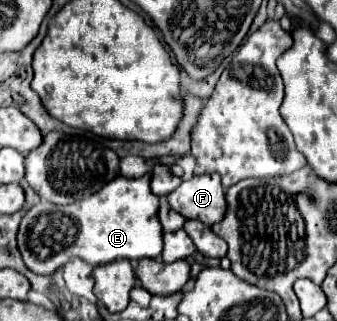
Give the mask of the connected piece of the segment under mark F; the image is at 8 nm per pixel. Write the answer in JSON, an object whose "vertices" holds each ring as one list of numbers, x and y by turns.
{"vertices":[[215,173,199,175,183,181,175,191,167,195,171,209,185,219,197,219,205,225,219,223,225,215,225,191,221,179]]}

